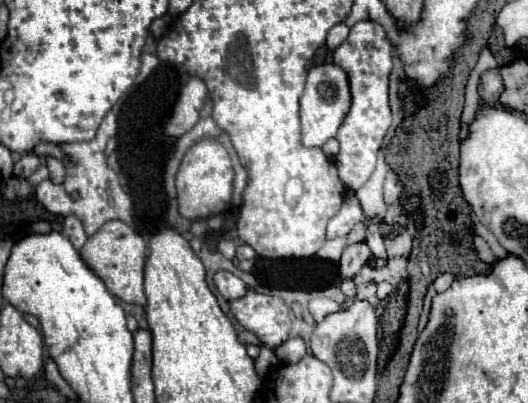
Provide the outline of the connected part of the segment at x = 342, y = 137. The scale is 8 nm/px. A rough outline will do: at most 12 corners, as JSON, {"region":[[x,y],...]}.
{"region":[[359,21],[333,51],[347,73],[351,109],[335,159],[357,191],[391,127],[393,49]]}

